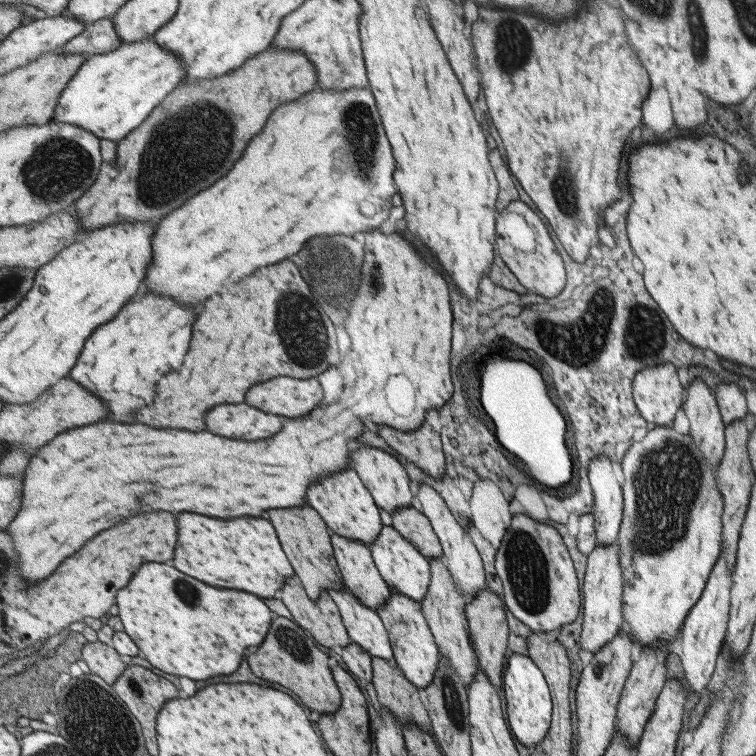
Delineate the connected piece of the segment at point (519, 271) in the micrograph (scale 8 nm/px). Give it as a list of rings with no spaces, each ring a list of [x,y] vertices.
[[[516,200],[510,202],[496,220],[496,230],[500,233],[496,237],[496,253],[499,254],[505,266],[513,273],[513,276],[518,280],[528,292],[533,292],[535,295],[545,296],[545,298],[557,297],[559,292],[562,292],[563,284],[565,284],[565,267],[561,262],[560,254],[555,250],[543,222],[539,220],[539,216],[522,201]]]

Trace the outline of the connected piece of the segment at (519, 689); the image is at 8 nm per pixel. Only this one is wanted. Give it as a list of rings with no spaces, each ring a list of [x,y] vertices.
[[[511,654],[508,666],[504,674],[504,689],[502,693],[505,697],[508,709],[508,723],[512,733],[516,735],[517,742],[523,746],[532,747],[539,744],[549,730],[551,720],[551,697],[550,692],[541,672],[527,655]]]

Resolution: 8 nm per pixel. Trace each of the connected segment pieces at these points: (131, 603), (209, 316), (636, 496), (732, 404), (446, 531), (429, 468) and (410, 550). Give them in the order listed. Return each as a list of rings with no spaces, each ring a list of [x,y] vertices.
[[[157,562],[145,564],[139,570],[137,578],[133,578],[133,582],[129,584],[129,590],[119,592],[117,606],[121,608],[119,614],[125,625],[124,631],[135,640],[135,644],[143,650],[145,658],[153,667],[161,668],[163,672],[175,676],[187,676],[193,680],[207,680],[213,676],[233,674],[235,670],[239,670],[245,658],[245,650],[249,646],[261,646],[273,622],[273,612],[259,596],[243,590],[211,588],[179,572],[173,566],[157,564]]]
[[[291,260],[281,264],[261,268],[251,276],[247,286],[235,284],[231,292],[213,296],[207,304],[193,330],[193,346],[189,350],[189,358],[185,358],[185,366],[181,370],[173,370],[159,382],[159,394],[151,406],[139,410],[135,416],[137,422],[157,426],[157,428],[181,428],[181,430],[207,430],[205,414],[217,404],[233,404],[245,402],[245,396],[251,386],[257,382],[267,382],[277,376],[293,376],[305,379],[319,377],[341,361],[337,349],[337,334],[333,331],[333,322],[323,306],[313,296],[313,286],[309,286],[309,278],[301,274],[301,266]]]
[[[655,426],[625,453],[620,467],[623,512],[615,543],[629,578],[625,634],[642,647],[666,650],[720,555],[724,500],[717,490],[716,468],[706,463],[689,435]]]
[[[721,383],[715,388],[717,406],[725,423],[740,421],[748,410],[744,390],[733,383]]]
[[[420,483],[417,485],[417,494],[415,496],[417,496],[417,500],[421,505],[421,514],[428,518],[431,528],[440,542],[442,548],[440,559],[448,567],[456,588],[467,599],[475,596],[481,589],[486,588],[485,571],[476,546],[471,542],[459,520],[448,510],[444,498],[436,490],[433,490],[433,487]]]
[[[425,422],[418,430],[401,432],[389,426],[374,426],[377,434],[383,438],[395,452],[399,460],[407,459],[418,466],[425,474],[441,478],[443,474],[443,452],[437,432]]]
[[[385,525],[370,545],[373,546],[373,562],[377,562],[377,570],[381,570],[381,578],[385,578],[384,581],[388,583],[389,588],[396,588],[401,594],[419,603],[428,590],[429,559],[391,525]]]

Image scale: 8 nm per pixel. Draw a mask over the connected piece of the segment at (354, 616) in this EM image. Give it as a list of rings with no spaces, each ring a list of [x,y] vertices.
[[[347,590],[329,591],[337,606],[340,607],[341,618],[344,619],[344,626],[347,628],[351,642],[368,651],[373,657],[394,664],[385,627],[374,609],[365,606],[356,595],[352,595]]]

